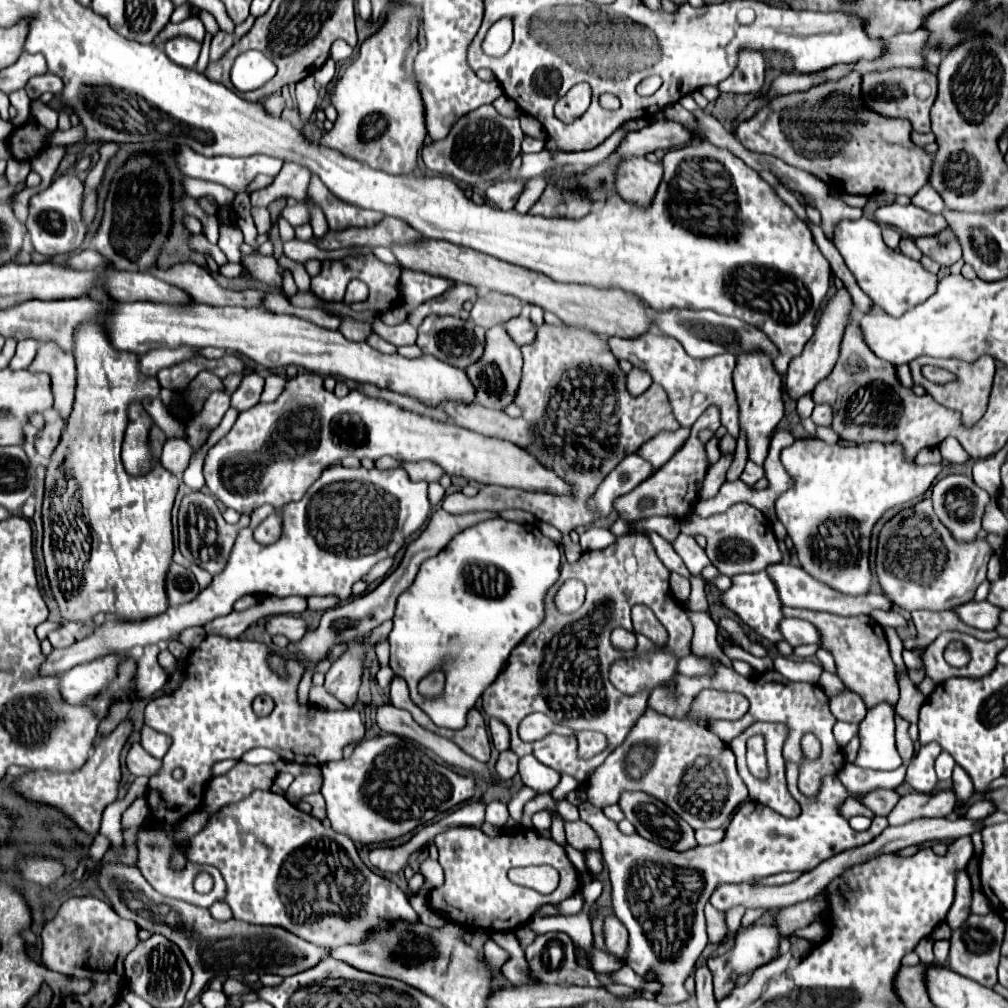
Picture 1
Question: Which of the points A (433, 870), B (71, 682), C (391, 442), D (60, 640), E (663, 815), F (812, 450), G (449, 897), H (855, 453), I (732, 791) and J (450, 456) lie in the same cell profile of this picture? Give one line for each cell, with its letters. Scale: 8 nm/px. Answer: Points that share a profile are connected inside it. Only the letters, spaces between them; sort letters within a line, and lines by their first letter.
A
B
C J
D
E
F H
G
I

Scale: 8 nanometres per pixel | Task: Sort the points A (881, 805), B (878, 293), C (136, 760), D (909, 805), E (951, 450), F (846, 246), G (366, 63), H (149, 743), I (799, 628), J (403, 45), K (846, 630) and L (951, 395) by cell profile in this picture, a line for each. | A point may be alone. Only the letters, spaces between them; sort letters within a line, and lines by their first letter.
A
B F
C
D
E
G J
H
I
K
L

